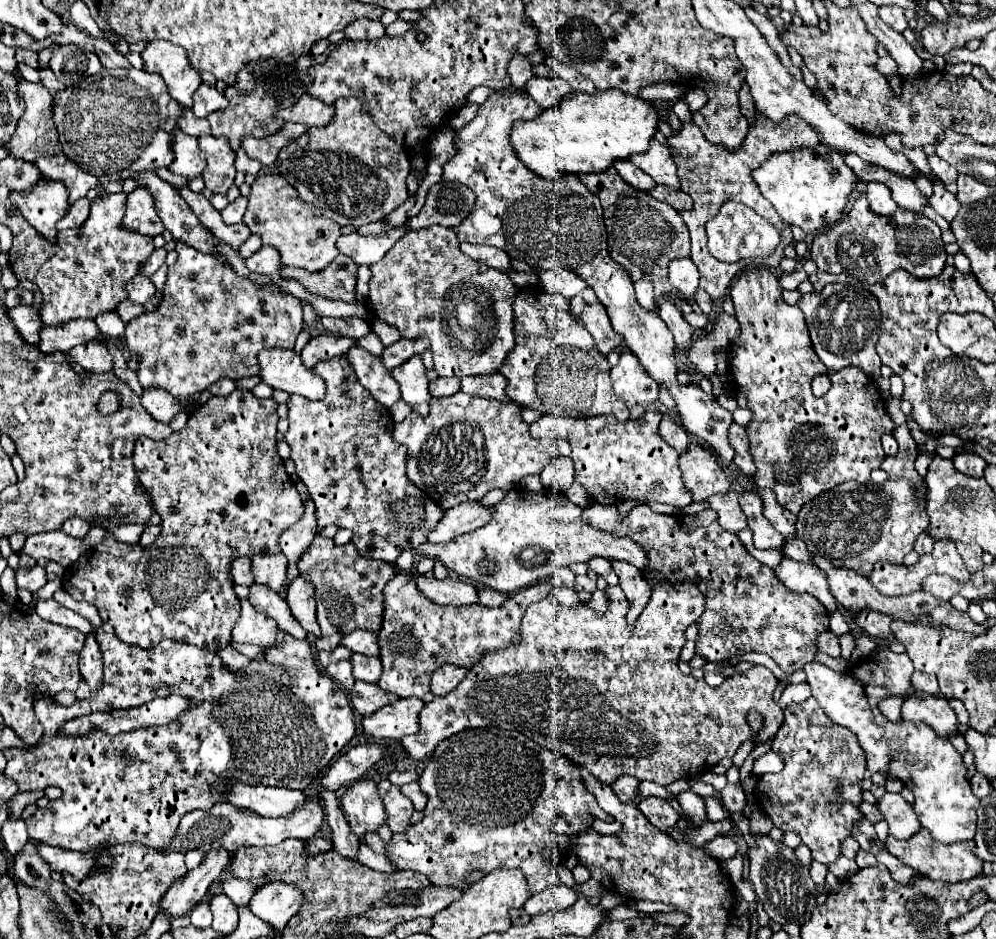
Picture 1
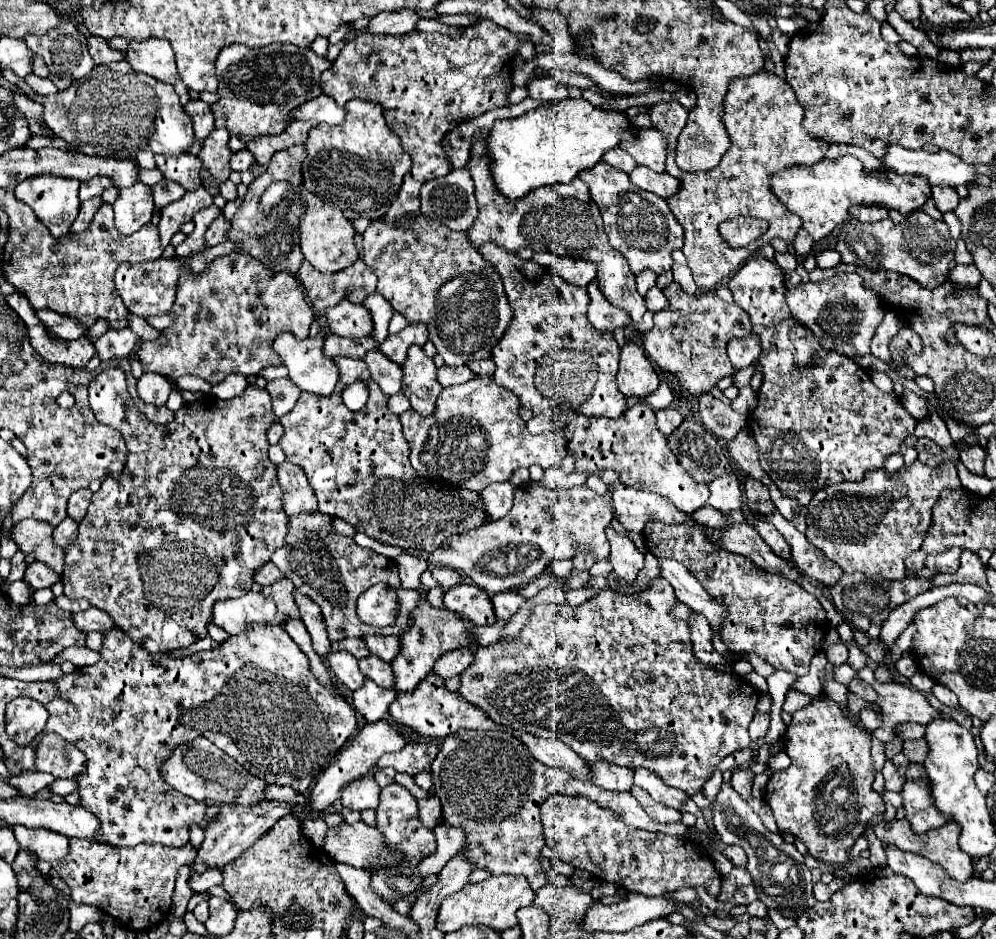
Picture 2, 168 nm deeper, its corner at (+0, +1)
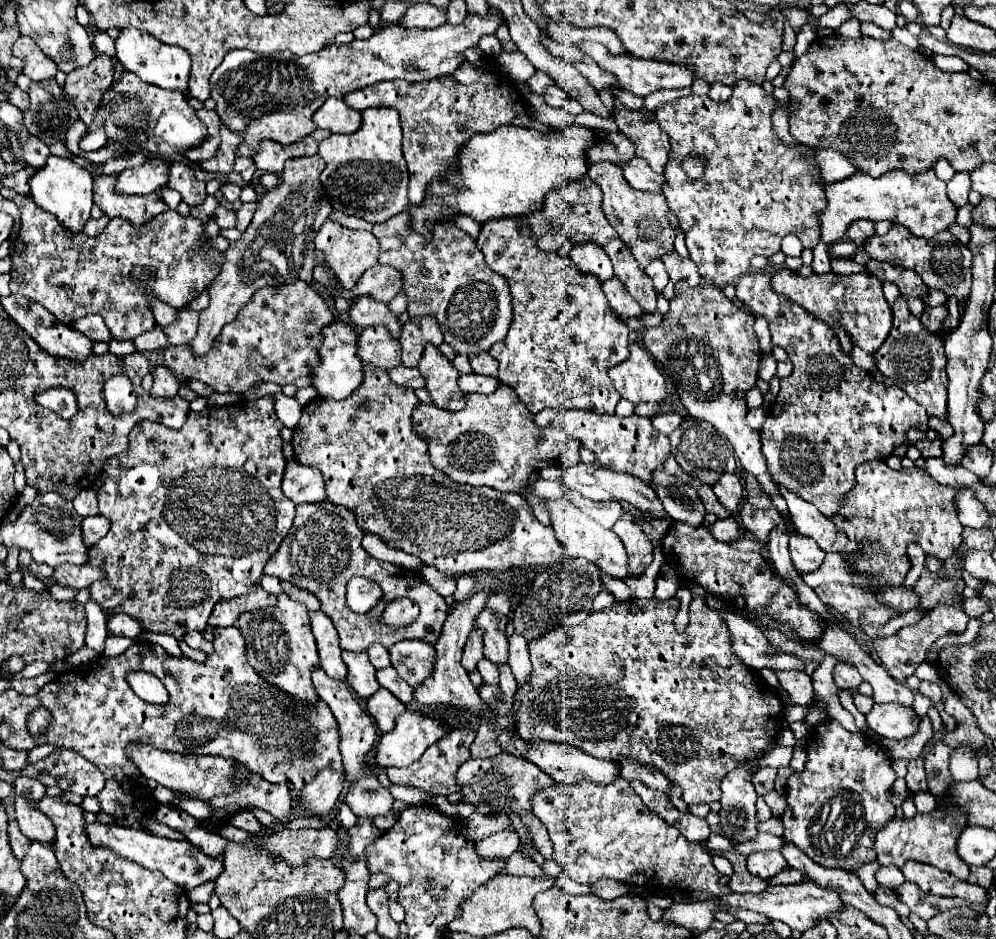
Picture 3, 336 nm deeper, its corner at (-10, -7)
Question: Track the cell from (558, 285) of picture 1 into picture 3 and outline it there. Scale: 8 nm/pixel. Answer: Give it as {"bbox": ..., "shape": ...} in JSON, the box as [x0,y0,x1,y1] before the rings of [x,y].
{"bbox":[570,242,614,282],"shape":[[[592,242],[574,244],[570,256],[572,256],[572,262],[574,262],[574,266],[578,270],[596,274],[600,278],[600,282],[604,282],[604,280],[614,276],[612,262],[610,262],[608,254],[598,244],[592,244]]]}

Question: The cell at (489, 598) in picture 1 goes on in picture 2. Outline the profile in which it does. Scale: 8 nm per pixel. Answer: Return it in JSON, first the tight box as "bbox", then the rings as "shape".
{"bbox":[490,590,526,618],"shape":[[[510,590],[510,592],[502,592],[498,596],[492,596],[490,600],[494,604],[498,618],[510,618],[512,614],[516,614],[516,610],[524,604],[526,598],[522,594],[518,594],[516,590]]]}

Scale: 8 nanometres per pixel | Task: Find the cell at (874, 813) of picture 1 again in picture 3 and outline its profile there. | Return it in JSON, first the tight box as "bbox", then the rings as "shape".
{"bbox":[914,792,938,812],"shape":[[[918,792],[918,794],[914,794],[914,804],[916,804],[918,812],[932,812],[938,802],[930,792]]]}

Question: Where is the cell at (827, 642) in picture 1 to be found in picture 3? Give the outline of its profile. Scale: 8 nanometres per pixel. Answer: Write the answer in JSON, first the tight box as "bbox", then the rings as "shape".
{"bbox":[832,662,862,688],"shape":[[[838,662],[836,664],[832,676],[834,676],[834,682],[836,682],[838,688],[856,688],[856,686],[862,684],[860,672],[856,672],[854,666],[844,664],[844,662]]]}

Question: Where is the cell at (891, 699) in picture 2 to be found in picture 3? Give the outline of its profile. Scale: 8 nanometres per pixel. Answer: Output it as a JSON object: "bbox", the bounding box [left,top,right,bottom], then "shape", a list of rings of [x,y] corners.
{"bbox":[866,704,918,740],"shape":[[[874,704],[866,714],[866,724],[884,738],[902,740],[918,732],[918,720],[912,708],[902,704]]]}

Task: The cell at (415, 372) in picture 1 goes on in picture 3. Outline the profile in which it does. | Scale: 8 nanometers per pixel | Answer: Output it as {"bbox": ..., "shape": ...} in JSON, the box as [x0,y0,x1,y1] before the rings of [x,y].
{"bbox":[418,344,466,412],"shape":[[[426,344],[418,370],[424,374],[426,390],[430,392],[432,402],[438,408],[456,412],[466,406],[464,392],[460,392],[458,386],[458,370],[450,360],[442,356],[442,352],[436,346]]]}

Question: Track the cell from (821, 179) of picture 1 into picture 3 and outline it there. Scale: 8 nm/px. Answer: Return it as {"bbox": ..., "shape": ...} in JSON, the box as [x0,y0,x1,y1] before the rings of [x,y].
{"bbox":[820,170,958,242],"shape":[[[892,170],[880,178],[872,178],[864,172],[856,172],[846,180],[826,184],[828,208],[820,214],[820,230],[824,242],[836,242],[846,236],[848,224],[854,220],[890,220],[906,226],[912,234],[922,238],[932,238],[936,232],[948,230],[956,222],[958,208],[946,196],[946,182],[942,182],[934,170],[928,172],[904,172]]]}

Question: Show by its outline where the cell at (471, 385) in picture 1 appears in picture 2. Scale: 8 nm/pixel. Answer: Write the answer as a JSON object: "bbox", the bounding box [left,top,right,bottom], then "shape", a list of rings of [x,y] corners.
{"bbox":[470,358,494,376],"shape":[[[488,358],[488,360],[474,360],[470,362],[470,370],[474,374],[484,374],[484,376],[492,376],[494,374],[494,362]]]}

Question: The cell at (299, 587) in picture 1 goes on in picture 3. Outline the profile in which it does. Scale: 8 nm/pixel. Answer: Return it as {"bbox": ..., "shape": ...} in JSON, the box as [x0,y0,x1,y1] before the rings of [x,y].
{"bbox":[310,610,348,680],"shape":[[[316,610],[316,612],[310,612],[310,624],[312,624],[312,634],[318,646],[320,668],[334,680],[346,680],[348,668],[344,660],[340,658],[342,650],[338,646],[338,636],[336,636],[336,628],[332,620],[324,612]]]}

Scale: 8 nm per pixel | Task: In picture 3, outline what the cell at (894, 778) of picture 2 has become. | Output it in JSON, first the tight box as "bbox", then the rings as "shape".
{"bbox":[906,758,928,792],"shape":[[[918,758],[918,760],[912,760],[908,764],[908,774],[906,774],[906,784],[912,792],[926,792],[928,786],[926,786],[926,774],[924,774],[924,768],[922,768],[924,760]]]}

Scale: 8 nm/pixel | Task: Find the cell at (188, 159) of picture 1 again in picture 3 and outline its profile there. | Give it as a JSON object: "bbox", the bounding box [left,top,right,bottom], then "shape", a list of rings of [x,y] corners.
{"bbox":[168,162,206,206],"shape":[[[184,162],[170,164],[168,188],[180,192],[182,202],[186,202],[188,206],[198,206],[206,200],[206,182],[198,180],[194,176],[194,170]]]}

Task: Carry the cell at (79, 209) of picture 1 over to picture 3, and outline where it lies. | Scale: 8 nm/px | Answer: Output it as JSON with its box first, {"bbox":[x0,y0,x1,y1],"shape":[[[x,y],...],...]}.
{"bbox":[84,216,110,236],"shape":[[[102,216],[102,218],[98,218],[98,220],[88,220],[88,224],[84,226],[84,234],[88,234],[88,236],[98,236],[104,228],[106,228],[106,224],[108,224],[108,220],[110,218],[106,218],[106,216]]]}

